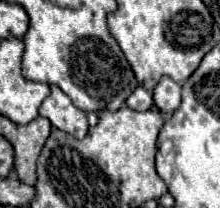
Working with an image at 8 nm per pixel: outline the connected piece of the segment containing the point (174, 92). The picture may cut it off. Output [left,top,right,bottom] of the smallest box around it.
[152,76,180,112]

